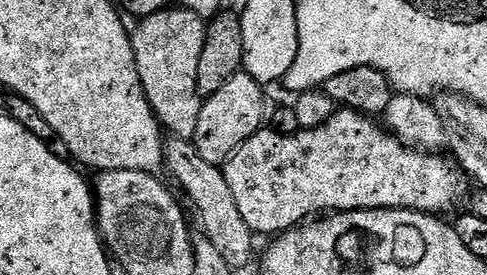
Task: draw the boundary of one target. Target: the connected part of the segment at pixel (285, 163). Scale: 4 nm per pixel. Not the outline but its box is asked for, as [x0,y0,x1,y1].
[222,107,469,235]

